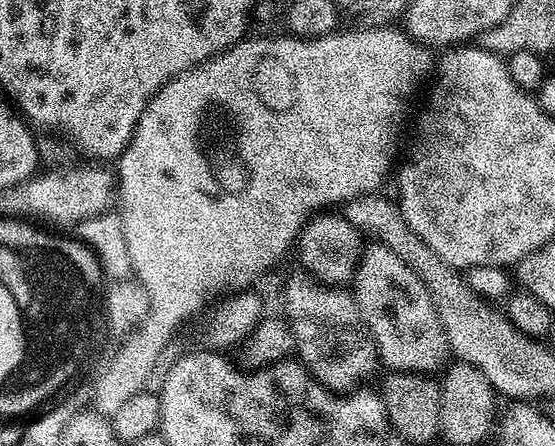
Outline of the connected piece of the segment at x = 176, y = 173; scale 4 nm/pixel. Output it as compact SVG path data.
M395 25L378 28L343 28L322 36L321 38L251 38L234 43L229 50L223 50L202 64L182 72L172 78L146 104L142 116L132 133L130 144L120 153L118 159L118 215L125 233L126 247L132 265L135 281L146 292L148 297L148 315L141 320L139 326L123 339L112 359L101 370L99 369L94 384L91 409L97 414L110 416L126 404L126 400L145 393L148 381L168 346L168 341L176 329L187 318L192 318L203 306L211 307L217 300L247 290L284 258L288 249L293 249L299 239L300 232L306 223L329 208L339 207L345 202L354 200L363 194L379 191L389 177L388 169L397 161L396 149L400 146L400 129L404 126L404 117L408 114L408 105L420 86L424 77L434 70L434 54L427 46L415 42L407 30Z

